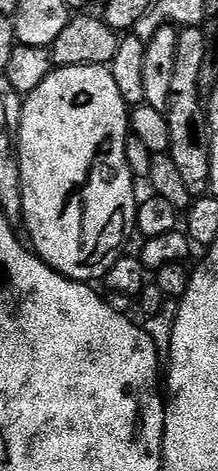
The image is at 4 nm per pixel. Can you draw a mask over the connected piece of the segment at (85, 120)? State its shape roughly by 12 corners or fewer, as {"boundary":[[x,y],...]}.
{"boundary":[[56,67],[16,150],[31,250],[103,280],[136,221],[111,70]]}

